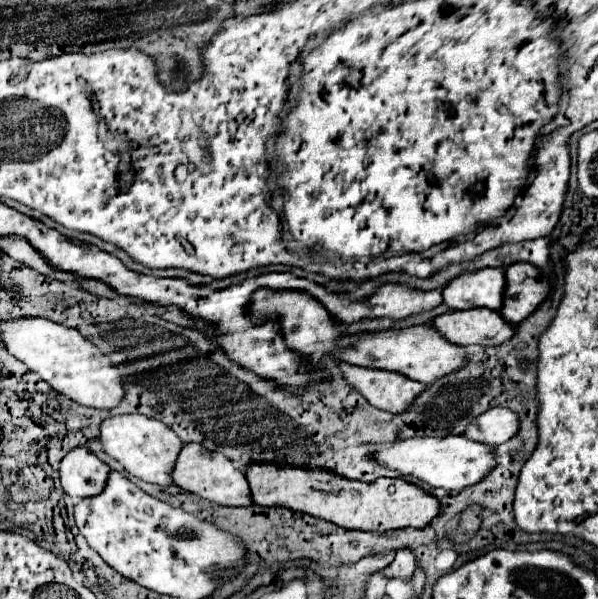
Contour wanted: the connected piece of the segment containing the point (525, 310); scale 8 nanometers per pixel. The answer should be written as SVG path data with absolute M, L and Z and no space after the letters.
M515 263L505 269L507 293L501 315L509 323L521 323L533 313L549 295L551 281L541 273L541 269L529 263Z

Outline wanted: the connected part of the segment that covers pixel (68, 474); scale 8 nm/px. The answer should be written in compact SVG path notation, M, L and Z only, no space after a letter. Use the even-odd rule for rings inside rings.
M77 447L61 461L59 473L65 493L77 499L85 499L95 497L105 489L111 469L89 449Z

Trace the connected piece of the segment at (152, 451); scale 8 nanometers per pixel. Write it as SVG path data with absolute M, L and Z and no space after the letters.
M145 415L111 417L101 425L101 445L103 445L103 451L113 459L117 459L123 465L123 469L133 477L147 483L157 483L161 487L173 485L171 473L183 449L183 441L173 429L169 429L161 421L149 419Z

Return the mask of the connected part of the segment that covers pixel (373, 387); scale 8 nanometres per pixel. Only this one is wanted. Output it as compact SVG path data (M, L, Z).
M341 363L341 369L345 373L345 379L353 387L357 387L373 407L389 411L393 415L407 411L415 403L415 399L427 389L425 383L413 381L393 371L371 371L347 363Z

